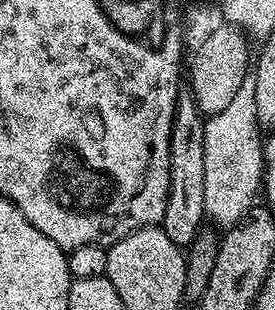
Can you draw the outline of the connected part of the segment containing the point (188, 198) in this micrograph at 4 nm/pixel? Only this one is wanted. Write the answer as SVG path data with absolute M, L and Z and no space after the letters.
M179 94L170 134L170 188L164 205L161 228L177 247L186 249L203 228L207 218L204 205L204 116L194 96Z

